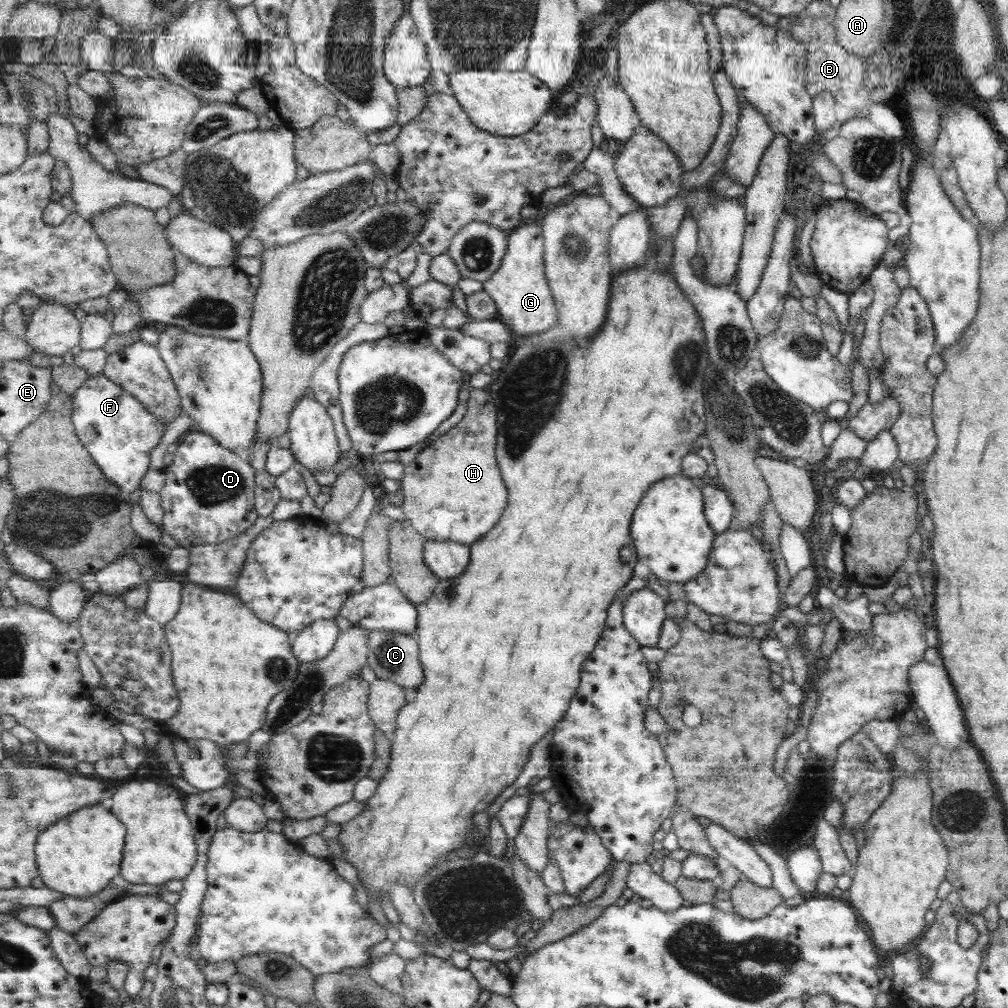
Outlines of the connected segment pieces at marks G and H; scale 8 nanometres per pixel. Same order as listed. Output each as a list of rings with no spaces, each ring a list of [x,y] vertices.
[[[529,219],[506,234],[507,255],[503,257],[499,270],[483,283],[483,289],[497,303],[499,320],[513,331],[524,337],[547,334],[556,326],[560,315],[546,275],[545,238],[541,222]]]
[[[475,388],[468,399],[464,417],[444,435],[417,453],[414,462],[405,467],[405,478],[401,481],[404,500],[402,510],[406,519],[428,540],[457,541],[472,545],[487,535],[500,523],[508,508],[509,490],[500,470],[496,449],[500,436],[497,407],[491,394],[485,389]]]

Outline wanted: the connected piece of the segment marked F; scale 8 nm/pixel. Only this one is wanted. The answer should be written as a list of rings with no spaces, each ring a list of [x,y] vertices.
[[[104,374],[95,377],[90,376],[81,388],[72,397],[74,400],[74,424],[80,437],[81,444],[88,449],[93,461],[97,462],[101,471],[107,475],[113,483],[121,486],[121,490],[132,493],[134,490],[141,489],[143,478],[147,475],[151,466],[151,452],[161,444],[164,432],[169,422],[158,418],[149,409],[144,408],[142,402],[137,400],[127,389],[121,388],[116,381],[109,380]]]

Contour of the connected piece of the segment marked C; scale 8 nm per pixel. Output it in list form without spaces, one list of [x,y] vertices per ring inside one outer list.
[[[370,631],[368,664],[377,674],[377,678],[400,684],[411,695],[419,692],[420,686],[426,681],[424,664],[420,661],[420,645],[417,636],[389,631]]]

